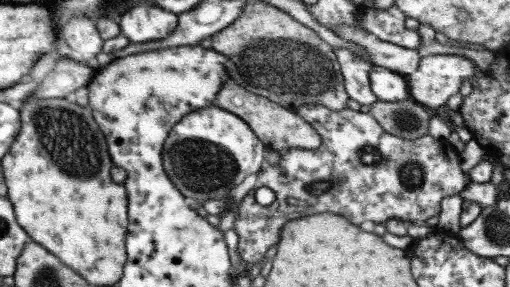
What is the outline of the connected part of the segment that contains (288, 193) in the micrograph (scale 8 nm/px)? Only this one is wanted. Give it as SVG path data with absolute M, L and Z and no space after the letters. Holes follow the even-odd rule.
M305 103L298 106L294 113L307 121L320 136L320 145L313 150L290 148L280 151L280 161L272 167L261 168L258 179L240 202L227 206L235 212L232 229L239 237L237 252L253 270L263 261L264 253L273 246L273 242L279 240L280 228L287 221L329 210L339 212L339 216L351 216L349 220L355 220L355 212L363 212L363 216L371 222L385 223L389 219L399 219L418 224L437 216L441 200L461 192L469 181L460 167L460 155L447 140L431 138L427 134L413 140L402 139L385 132L369 113L347 107L335 112L321 104ZM261 186L271 189L275 195L273 202L267 206L261 206L253 199L255 189Z

